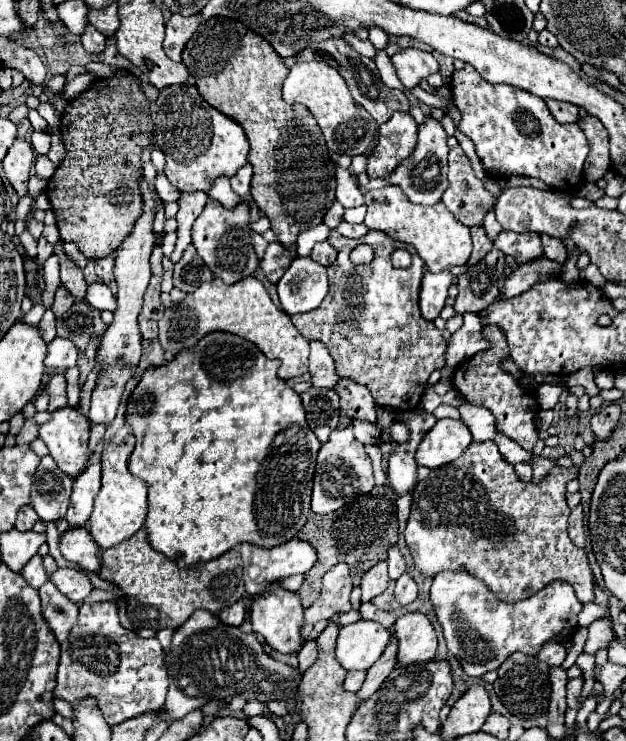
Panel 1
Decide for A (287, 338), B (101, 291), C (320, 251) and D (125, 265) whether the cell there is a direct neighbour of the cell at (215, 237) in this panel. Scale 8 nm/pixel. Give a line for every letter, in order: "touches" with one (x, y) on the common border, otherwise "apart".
A: touches (235, 282)
B: apart
C: apart
D: apart

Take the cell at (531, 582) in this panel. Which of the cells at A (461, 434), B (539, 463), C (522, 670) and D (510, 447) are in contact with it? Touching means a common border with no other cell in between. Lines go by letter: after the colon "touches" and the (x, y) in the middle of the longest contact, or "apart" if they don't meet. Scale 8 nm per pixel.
A: touches (454, 459)
B: touches (544, 475)
C: apart
D: touches (501, 454)

